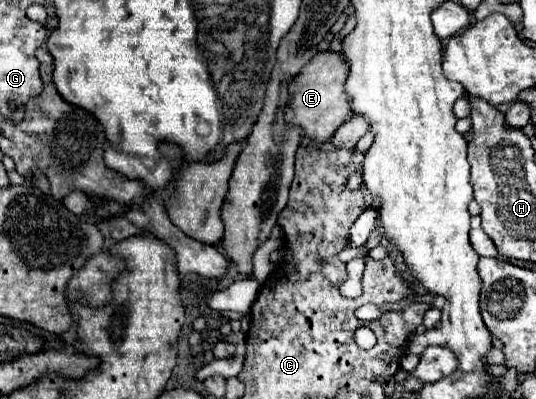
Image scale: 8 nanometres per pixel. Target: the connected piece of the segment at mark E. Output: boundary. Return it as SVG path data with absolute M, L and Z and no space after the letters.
M327 50L313 56L313 60L297 74L291 82L291 100L285 112L285 120L301 126L305 134L309 134L317 142L327 142L333 132L351 118L351 100L345 94L345 80L349 76L349 62L343 54Z

